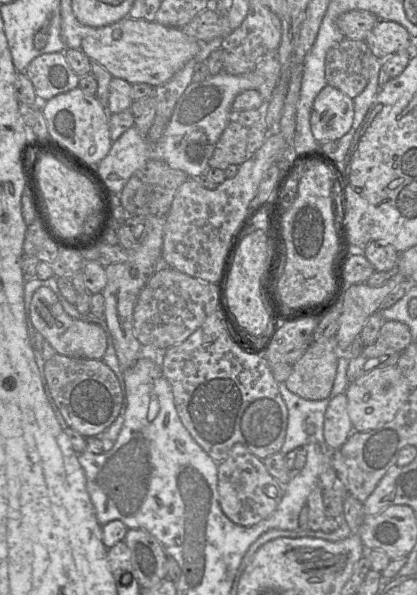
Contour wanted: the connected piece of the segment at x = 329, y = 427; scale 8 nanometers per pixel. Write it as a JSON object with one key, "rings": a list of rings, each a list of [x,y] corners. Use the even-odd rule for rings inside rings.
{"rings":[[[345,393],[335,396],[324,415],[324,440],[329,448],[340,449],[349,437],[352,422]]]}

